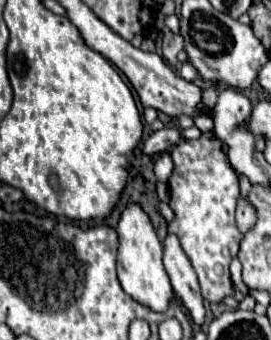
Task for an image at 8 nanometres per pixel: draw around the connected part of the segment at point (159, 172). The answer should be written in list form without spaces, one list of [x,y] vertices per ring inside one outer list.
[[[162,153],[162,155],[158,157],[156,165],[154,165],[154,173],[156,173],[158,181],[164,181],[164,183],[166,183],[168,177],[170,177],[170,173],[172,173],[172,169],[174,169],[174,163],[172,163],[170,153]]]

